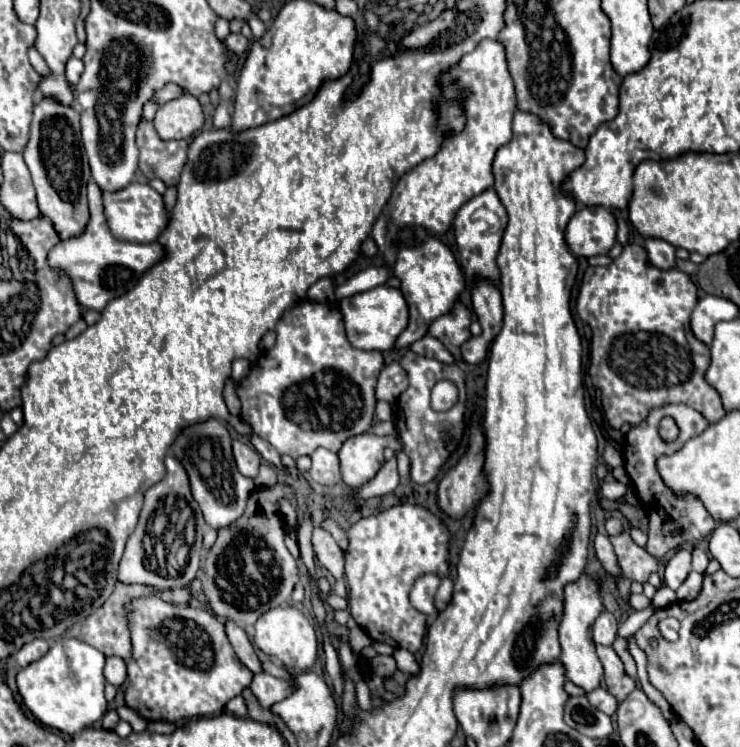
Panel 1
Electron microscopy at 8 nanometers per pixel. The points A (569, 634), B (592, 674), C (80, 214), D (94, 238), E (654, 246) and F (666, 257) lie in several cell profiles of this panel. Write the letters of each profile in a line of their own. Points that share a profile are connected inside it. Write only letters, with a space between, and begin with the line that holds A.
A B
C
D
E F

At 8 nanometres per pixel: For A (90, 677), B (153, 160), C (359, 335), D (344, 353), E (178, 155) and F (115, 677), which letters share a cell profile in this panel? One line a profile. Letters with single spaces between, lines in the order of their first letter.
A
B E
C
D
F

